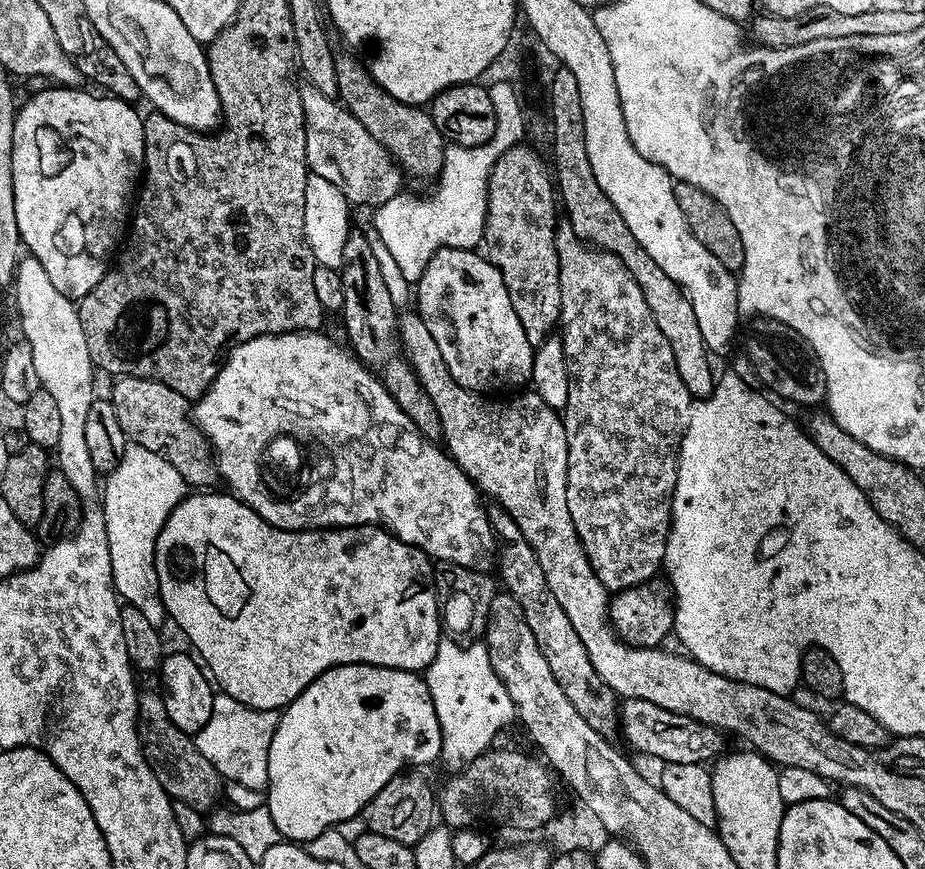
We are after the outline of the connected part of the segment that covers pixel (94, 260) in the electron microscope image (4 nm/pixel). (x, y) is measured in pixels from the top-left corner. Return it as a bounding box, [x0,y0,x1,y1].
[12,86,144,302]

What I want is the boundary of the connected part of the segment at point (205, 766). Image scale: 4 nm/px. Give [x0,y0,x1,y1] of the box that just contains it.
[136,691,222,814]

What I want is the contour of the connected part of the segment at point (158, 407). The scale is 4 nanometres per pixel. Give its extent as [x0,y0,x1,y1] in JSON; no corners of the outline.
[110,376,218,489]

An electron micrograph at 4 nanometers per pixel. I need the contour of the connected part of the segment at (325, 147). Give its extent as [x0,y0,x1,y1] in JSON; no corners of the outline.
[300,86,401,206]

